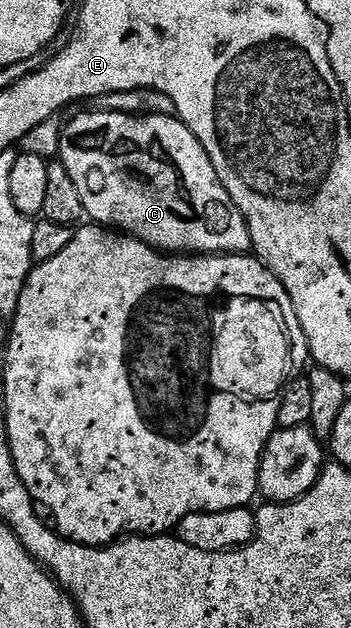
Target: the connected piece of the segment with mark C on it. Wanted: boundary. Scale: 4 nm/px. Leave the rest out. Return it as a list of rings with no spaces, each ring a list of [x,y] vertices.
[[[95,108],[89,111],[63,123],[58,160],[70,172],[70,180],[74,180],[78,196],[82,196],[84,213],[93,223],[123,232],[172,256],[247,254],[252,250],[247,220],[234,200],[230,200],[230,192],[222,188],[214,164],[206,156],[206,148],[198,144],[198,136],[184,122],[170,115],[145,113],[141,116]]]

